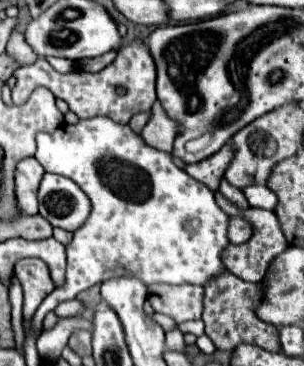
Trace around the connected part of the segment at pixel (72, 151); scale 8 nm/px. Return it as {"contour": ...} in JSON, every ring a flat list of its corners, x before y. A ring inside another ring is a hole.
{"contour":[[92,117,78,121,76,125,64,123,52,133,38,133,36,143,36,159,40,161,40,165,48,173,58,173,76,181,92,201,92,213,86,219,86,225,74,231,74,239,68,245,68,269,64,287,54,289,32,317,32,331,36,335,40,335,42,331,42,321,46,313,50,313,58,303,74,299,90,285,102,283,118,275,136,277,144,285,190,283,204,287,212,281,212,277,228,273,222,261,222,253,230,245,230,217,216,205,214,193,206,185,176,167,170,153,152,149,148,143,144,143,144,139,134,133,130,125,116,123,110,117]]}

